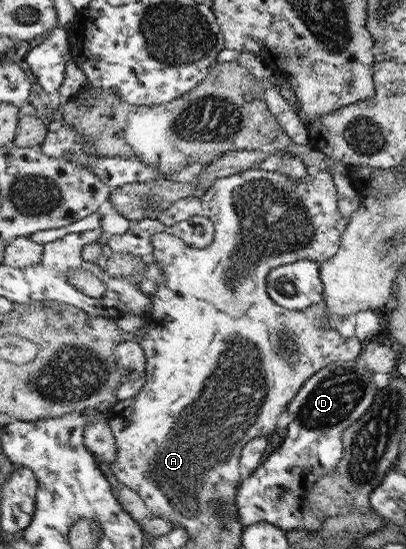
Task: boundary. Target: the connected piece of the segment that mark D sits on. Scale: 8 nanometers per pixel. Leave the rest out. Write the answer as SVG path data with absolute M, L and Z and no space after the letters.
M357 357L352 361L330 363L305 381L288 405L292 421L287 426L288 432L282 444L267 457L265 464L242 481L237 499L242 526L268 521L284 531L298 528L314 532L322 529L328 515L314 510L309 496L314 484L322 477L337 472L345 451L344 433L376 401L380 388L374 384L373 374Z

